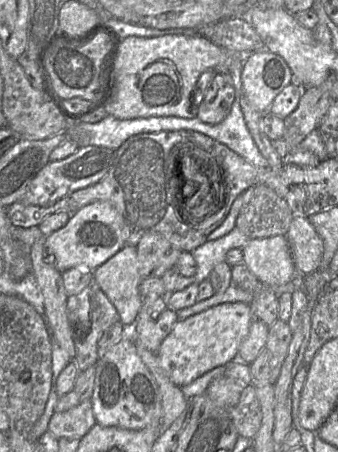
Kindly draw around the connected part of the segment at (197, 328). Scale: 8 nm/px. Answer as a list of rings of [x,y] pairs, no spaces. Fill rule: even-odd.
[[[233,302],[178,320],[156,352],[161,368],[173,384],[183,387],[210,370],[227,365],[238,356],[253,319],[249,304]]]

